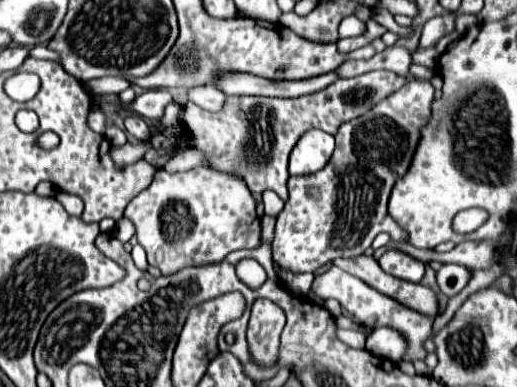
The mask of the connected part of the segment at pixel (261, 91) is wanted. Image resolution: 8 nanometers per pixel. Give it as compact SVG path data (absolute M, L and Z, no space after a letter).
M329 72L325 76L315 76L313 80L299 80L299 82L277 82L277 80L265 80L265 78L247 76L247 74L229 74L229 76L221 76L217 86L229 96L299 98L299 96L325 90L335 80L339 80L337 72Z

